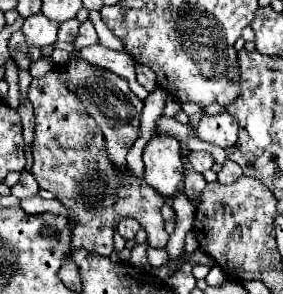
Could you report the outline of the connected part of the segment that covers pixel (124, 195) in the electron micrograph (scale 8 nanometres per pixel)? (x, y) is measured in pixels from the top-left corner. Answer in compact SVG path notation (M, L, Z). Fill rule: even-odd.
M51 69L43 77L35 77L29 87L29 99L35 109L35 137L31 143L33 149L33 175L39 183L41 189L51 191L69 211L73 217L73 247L83 247L87 251L99 253L103 257L109 257L113 251L113 225L117 225L123 217L135 217L147 231L147 243L151 247L165 247L169 241L169 235L163 229L163 217L161 217L161 207L163 207L163 197L153 191L143 179L137 179L131 171L125 171L125 177L117 177L111 159L107 157L105 151L105 141L103 135L87 113L81 111L81 105L77 97L67 89L65 75L59 71Z

